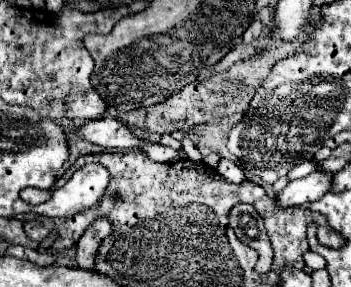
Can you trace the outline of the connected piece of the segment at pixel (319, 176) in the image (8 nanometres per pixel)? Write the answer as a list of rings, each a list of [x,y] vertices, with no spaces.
[[[317,168],[305,178],[291,180],[283,188],[283,192],[277,196],[277,204],[279,206],[307,206],[313,200],[319,200],[321,196],[325,196],[331,190],[331,184],[333,184],[333,174]]]

